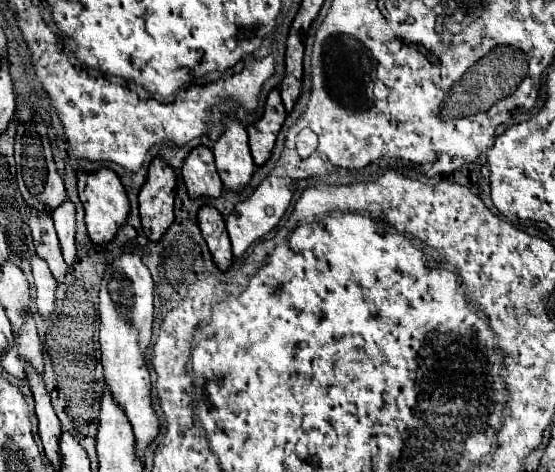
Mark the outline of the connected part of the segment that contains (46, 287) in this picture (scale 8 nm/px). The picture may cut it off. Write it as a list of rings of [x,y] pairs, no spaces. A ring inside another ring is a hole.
[[[39,256],[31,258],[31,266],[33,266],[35,288],[37,288],[37,312],[43,318],[49,318],[53,314],[53,308],[55,308],[55,288],[57,288],[57,282],[51,276],[49,266],[45,264],[45,260],[41,260]]]

